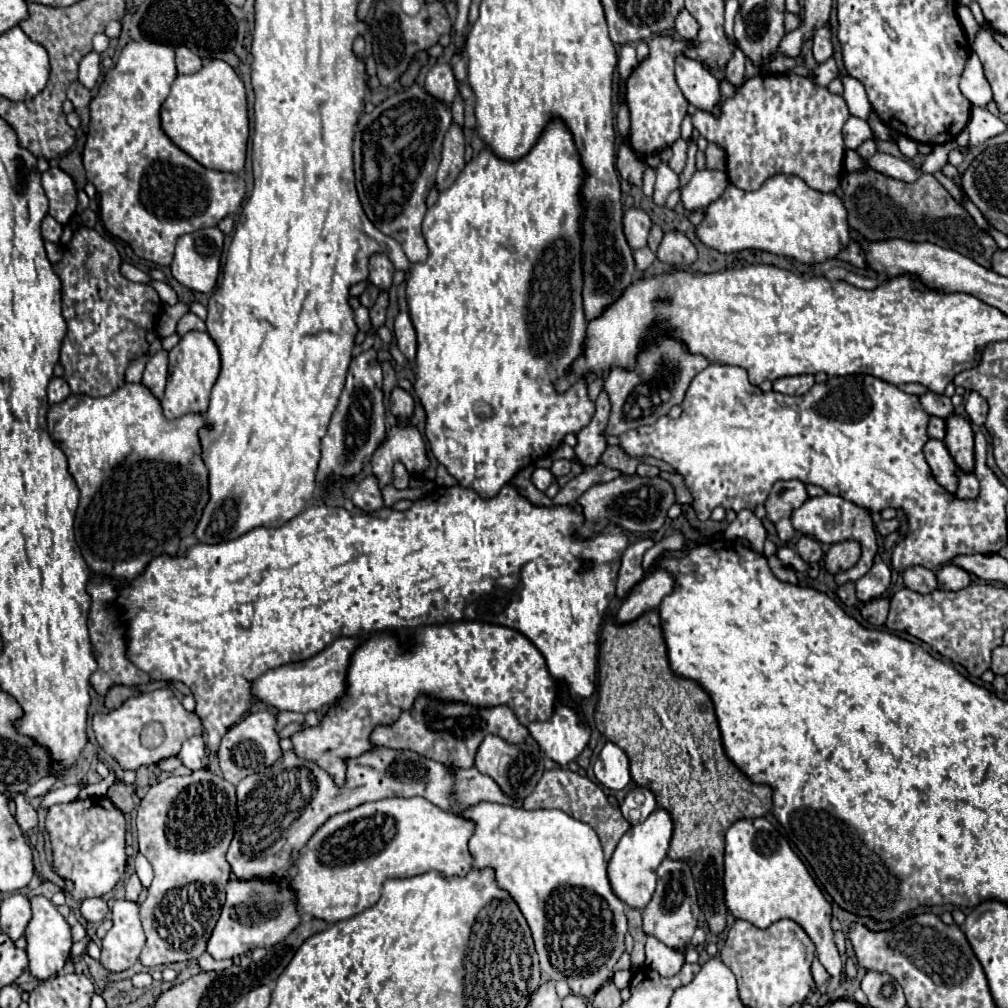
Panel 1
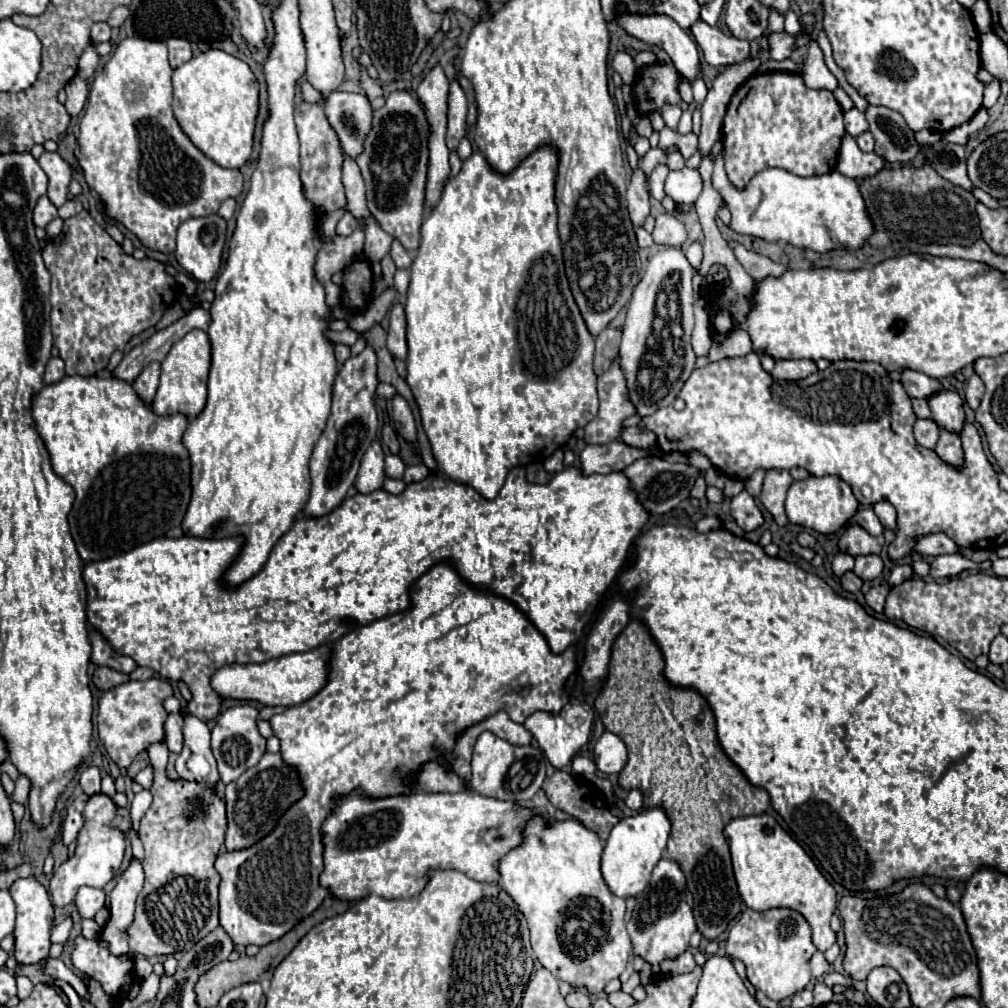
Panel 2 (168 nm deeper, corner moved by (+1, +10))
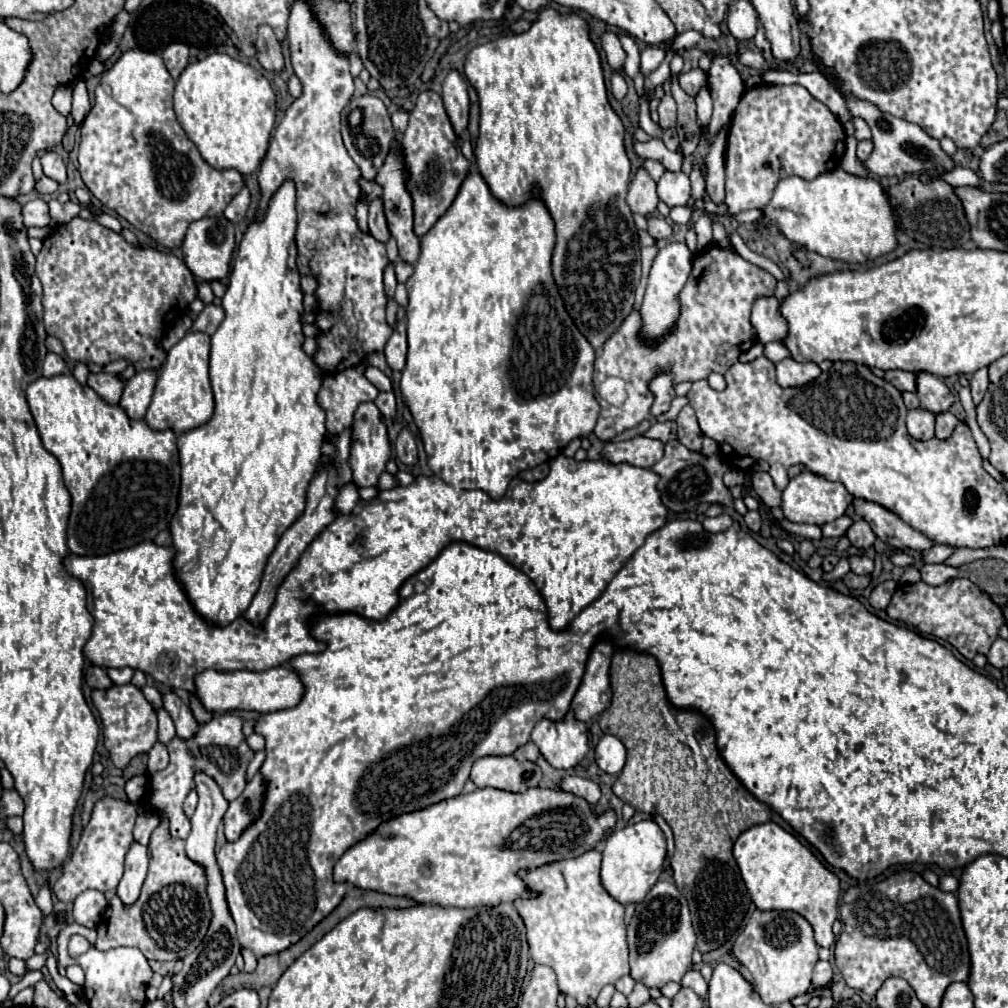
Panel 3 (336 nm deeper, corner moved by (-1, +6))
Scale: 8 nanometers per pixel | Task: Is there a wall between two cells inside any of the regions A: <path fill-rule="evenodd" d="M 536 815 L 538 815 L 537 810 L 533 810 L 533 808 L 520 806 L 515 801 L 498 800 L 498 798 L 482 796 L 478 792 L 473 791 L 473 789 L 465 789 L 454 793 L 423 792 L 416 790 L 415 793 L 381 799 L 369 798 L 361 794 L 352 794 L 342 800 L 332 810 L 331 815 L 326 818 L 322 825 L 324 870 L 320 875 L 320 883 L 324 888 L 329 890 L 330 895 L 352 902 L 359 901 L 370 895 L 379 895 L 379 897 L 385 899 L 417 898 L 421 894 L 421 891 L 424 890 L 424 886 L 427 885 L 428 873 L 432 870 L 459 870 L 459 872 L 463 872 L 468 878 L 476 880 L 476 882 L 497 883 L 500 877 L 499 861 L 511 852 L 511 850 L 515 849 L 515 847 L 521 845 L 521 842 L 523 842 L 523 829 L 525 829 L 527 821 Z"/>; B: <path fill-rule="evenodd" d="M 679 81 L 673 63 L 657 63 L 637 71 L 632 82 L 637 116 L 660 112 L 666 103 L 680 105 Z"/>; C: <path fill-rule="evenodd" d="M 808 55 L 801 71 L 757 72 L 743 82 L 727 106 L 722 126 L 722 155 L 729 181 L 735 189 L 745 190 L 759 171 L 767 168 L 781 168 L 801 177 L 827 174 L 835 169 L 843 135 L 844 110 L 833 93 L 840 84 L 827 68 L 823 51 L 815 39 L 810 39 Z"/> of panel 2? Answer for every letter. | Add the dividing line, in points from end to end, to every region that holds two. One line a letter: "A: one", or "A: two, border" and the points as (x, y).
A: one
B: one
C: two, border (798, 72), (808, 87), (828, 89), (832, 92)

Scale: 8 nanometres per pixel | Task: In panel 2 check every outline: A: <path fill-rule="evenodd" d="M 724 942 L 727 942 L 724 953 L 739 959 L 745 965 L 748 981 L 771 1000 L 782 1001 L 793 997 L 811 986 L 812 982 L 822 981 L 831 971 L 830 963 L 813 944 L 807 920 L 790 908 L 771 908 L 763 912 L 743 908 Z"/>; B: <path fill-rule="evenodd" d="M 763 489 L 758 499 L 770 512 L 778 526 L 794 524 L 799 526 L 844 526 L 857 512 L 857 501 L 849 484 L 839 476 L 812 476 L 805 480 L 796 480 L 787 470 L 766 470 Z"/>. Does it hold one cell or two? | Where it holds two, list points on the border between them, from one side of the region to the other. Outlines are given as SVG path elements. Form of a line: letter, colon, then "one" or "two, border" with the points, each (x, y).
A: two, border (818, 951), (809, 961), (813, 981)
B: two, border (793, 480), (786, 490), (783, 504), (789, 523)

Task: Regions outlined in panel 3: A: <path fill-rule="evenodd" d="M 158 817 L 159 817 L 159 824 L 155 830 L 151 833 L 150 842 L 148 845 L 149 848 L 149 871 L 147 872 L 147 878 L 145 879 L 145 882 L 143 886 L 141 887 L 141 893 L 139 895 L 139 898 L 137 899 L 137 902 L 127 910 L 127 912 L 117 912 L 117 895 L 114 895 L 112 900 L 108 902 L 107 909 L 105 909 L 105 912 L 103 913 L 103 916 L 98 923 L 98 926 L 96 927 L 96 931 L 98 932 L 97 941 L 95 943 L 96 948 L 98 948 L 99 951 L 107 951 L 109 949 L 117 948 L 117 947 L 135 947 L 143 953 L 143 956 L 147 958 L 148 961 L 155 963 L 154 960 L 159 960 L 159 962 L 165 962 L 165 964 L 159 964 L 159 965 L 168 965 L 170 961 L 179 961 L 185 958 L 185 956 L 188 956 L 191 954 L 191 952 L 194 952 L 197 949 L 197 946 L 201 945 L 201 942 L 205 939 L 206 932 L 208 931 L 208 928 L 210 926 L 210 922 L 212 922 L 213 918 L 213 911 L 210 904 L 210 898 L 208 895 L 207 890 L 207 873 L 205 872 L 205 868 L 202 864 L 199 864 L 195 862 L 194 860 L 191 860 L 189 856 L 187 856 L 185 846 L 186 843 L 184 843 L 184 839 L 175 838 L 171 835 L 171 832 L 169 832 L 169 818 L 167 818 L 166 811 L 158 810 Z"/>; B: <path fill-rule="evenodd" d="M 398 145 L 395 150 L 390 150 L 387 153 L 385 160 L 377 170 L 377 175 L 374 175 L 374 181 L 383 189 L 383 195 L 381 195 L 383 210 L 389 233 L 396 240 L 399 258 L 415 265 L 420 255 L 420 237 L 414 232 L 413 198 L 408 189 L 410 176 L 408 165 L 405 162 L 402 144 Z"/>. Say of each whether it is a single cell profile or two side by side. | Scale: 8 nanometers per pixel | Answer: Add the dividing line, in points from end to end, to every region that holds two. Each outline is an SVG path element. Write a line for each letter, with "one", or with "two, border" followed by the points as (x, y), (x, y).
A: one
B: one

